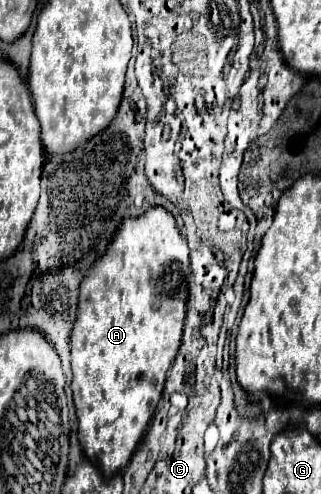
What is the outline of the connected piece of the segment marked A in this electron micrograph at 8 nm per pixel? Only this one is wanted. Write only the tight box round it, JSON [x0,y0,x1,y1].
[70,206,190,476]

